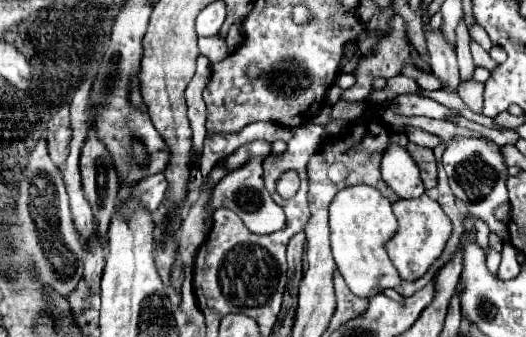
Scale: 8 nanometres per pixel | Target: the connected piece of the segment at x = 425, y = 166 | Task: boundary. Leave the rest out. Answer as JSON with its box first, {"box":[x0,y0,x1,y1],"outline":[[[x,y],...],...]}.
{"box":[407,142,437,188],"outline":[[[413,142],[407,144],[407,152],[411,154],[411,158],[417,162],[419,170],[421,170],[421,178],[425,182],[425,188],[437,188],[437,164],[435,164],[435,156],[433,150],[417,146]]]}

